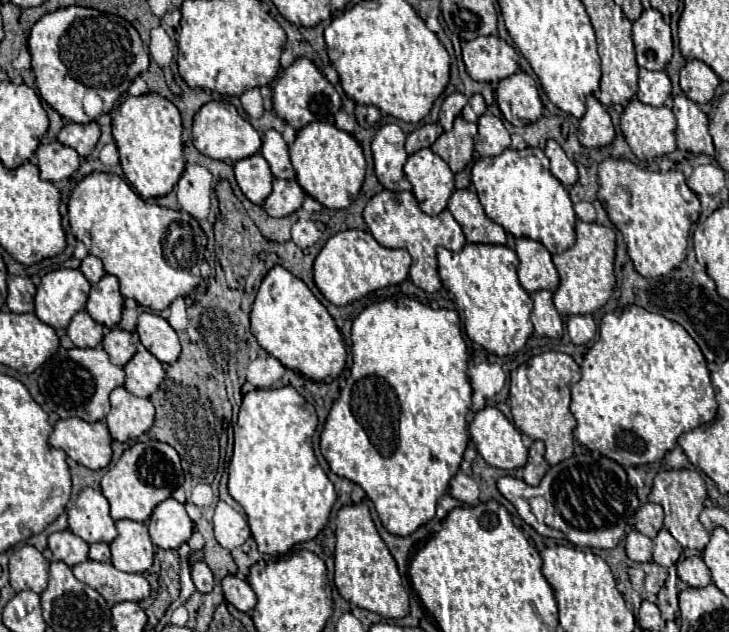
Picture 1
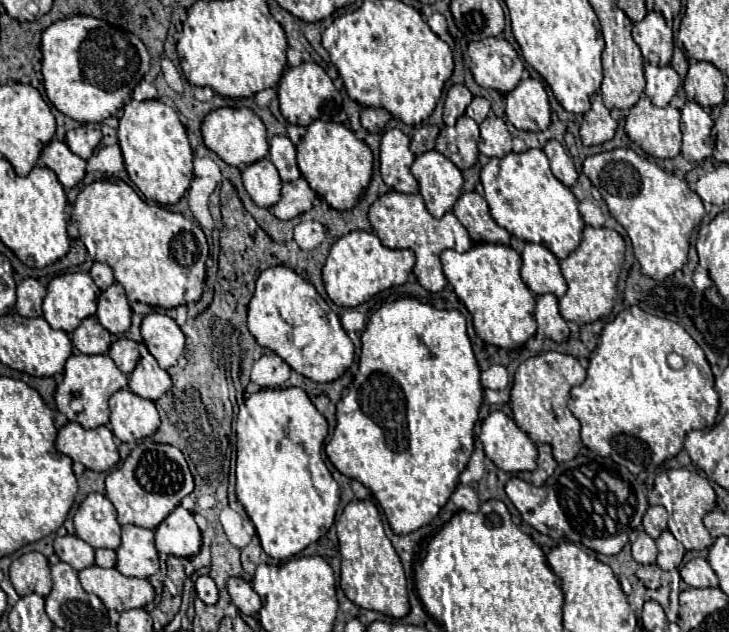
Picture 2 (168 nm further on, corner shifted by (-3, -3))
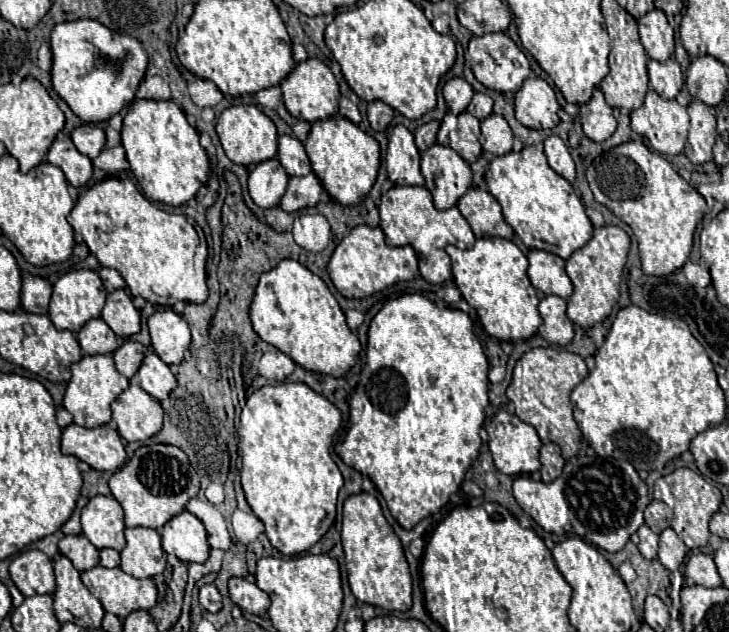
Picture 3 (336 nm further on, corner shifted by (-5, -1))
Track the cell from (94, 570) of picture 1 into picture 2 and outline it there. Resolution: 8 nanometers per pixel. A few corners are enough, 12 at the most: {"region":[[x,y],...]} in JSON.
{"region":[[92,565],[78,573],[118,613],[154,601],[148,579]]}

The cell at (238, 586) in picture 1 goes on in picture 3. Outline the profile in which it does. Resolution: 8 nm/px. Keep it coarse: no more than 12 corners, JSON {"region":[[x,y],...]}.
{"region":[[232,577],[230,599],[244,613],[260,615],[270,597],[254,583]]}

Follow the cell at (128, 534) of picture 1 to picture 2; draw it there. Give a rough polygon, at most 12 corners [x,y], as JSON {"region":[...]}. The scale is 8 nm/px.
{"region":[[124,525],[116,569],[148,579],[158,571],[154,531]]}

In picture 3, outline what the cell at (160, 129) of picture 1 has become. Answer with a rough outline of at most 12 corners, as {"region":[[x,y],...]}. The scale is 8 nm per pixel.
{"region":[[136,99],[122,147],[144,195],[184,205],[208,181],[186,115]]}

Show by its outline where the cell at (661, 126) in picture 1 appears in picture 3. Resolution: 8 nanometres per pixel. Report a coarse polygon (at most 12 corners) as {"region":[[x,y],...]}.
{"region":[[648,91],[632,131],[660,155],[682,153],[690,119],[676,99]]}

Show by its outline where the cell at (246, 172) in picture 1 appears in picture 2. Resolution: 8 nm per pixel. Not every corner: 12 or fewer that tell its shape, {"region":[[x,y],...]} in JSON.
{"region":[[270,159],[242,171],[258,207],[280,201],[282,179]]}

